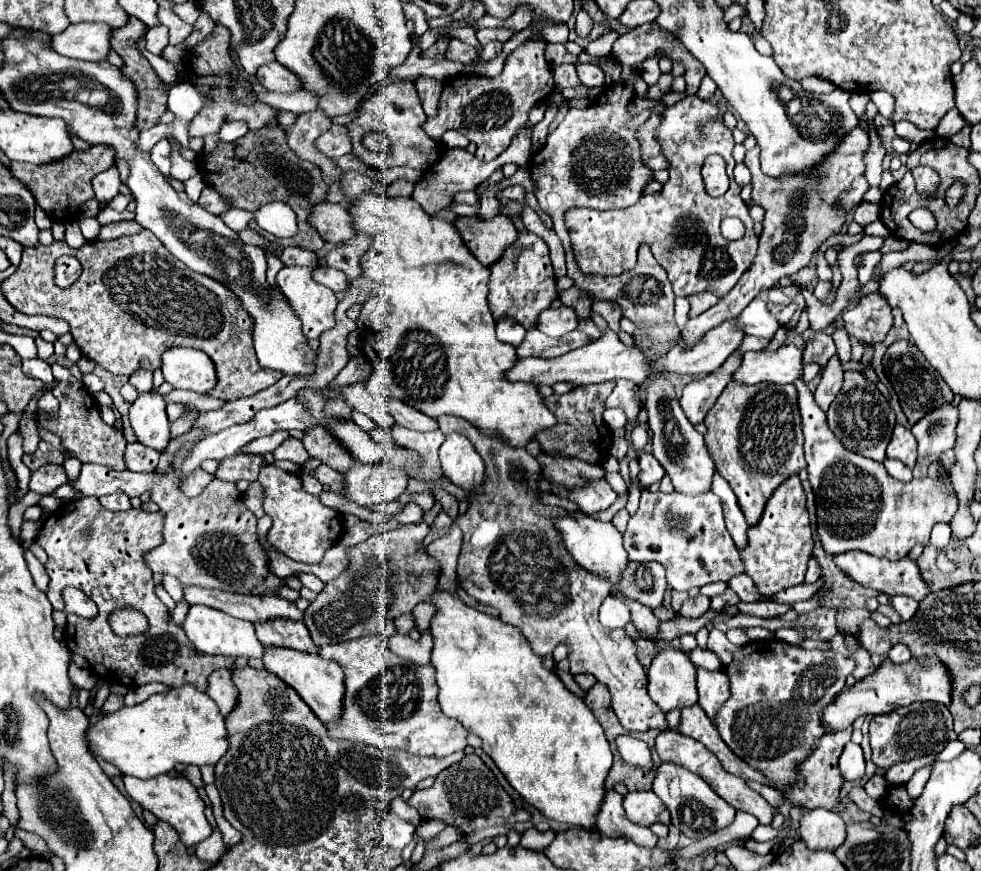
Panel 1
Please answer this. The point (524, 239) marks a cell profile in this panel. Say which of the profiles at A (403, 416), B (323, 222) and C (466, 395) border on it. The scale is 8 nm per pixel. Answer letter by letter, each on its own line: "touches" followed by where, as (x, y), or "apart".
A: apart
B: apart
C: touches (488, 293)

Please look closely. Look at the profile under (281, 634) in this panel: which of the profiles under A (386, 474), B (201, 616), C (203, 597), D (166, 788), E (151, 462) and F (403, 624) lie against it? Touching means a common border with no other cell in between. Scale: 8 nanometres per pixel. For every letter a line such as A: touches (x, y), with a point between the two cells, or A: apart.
A: apart
B: touches (258, 637)
C: touches (279, 618)
D: apart
E: apart
F: apart

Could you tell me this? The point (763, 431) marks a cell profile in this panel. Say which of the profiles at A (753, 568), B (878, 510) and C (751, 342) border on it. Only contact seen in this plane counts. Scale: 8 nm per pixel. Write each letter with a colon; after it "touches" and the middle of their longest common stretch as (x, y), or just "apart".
A: touches (770, 497)
B: touches (801, 425)
C: apart

